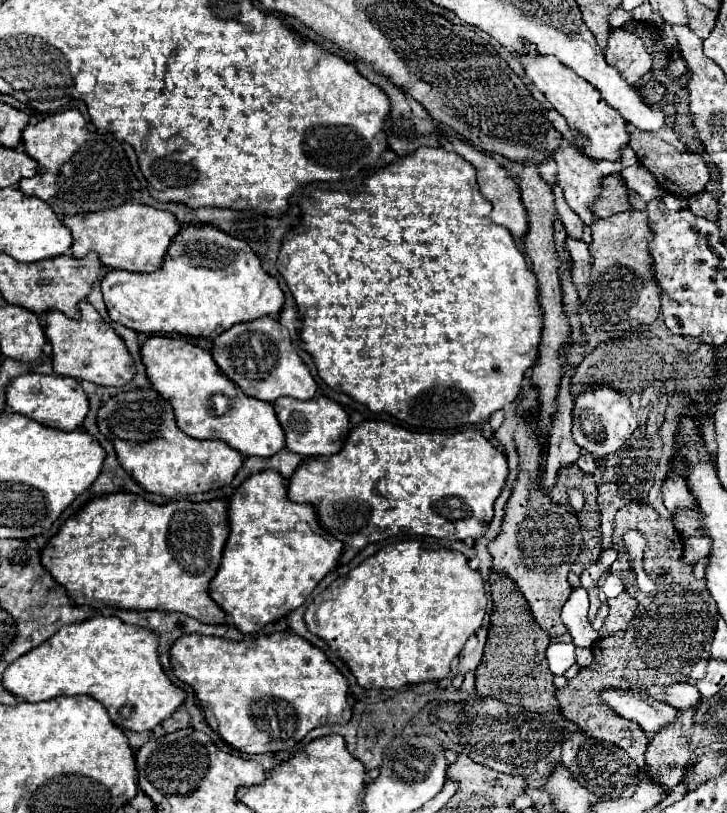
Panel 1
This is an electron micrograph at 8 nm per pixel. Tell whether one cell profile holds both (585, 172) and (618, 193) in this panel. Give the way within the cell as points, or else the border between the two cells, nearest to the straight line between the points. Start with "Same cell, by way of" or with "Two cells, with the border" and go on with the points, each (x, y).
Two cells, with the border (596, 218), (592, 214), (591, 203), (595, 201), (596, 196), (600, 195), (600, 182), (607, 175), (620, 174)

